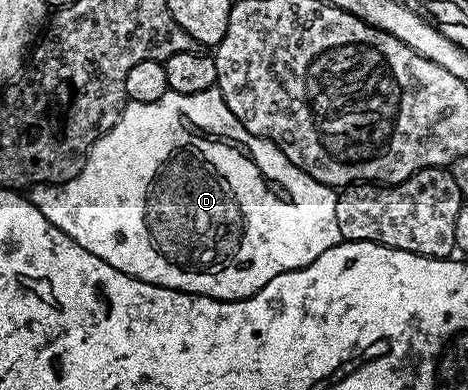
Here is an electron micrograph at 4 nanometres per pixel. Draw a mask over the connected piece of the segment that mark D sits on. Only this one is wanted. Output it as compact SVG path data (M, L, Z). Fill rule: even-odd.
M217 88L200 91L196 95L180 95L165 93L156 103L136 103L130 101L122 110L120 119L90 148L80 175L68 179L62 185L36 185L29 190L30 202L52 223L52 227L60 227L64 235L76 239L84 251L92 251L96 259L104 259L116 271L124 271L124 275L132 275L144 283L159 285L165 289L175 289L185 293L199 293L217 301L242 301L253 293L258 293L276 275L284 275L288 271L303 269L312 264L324 251L337 245L342 240L340 227L336 223L336 199L338 193L333 188L308 175L300 167L296 167L270 141L249 133L228 111L228 103L224 103Z

